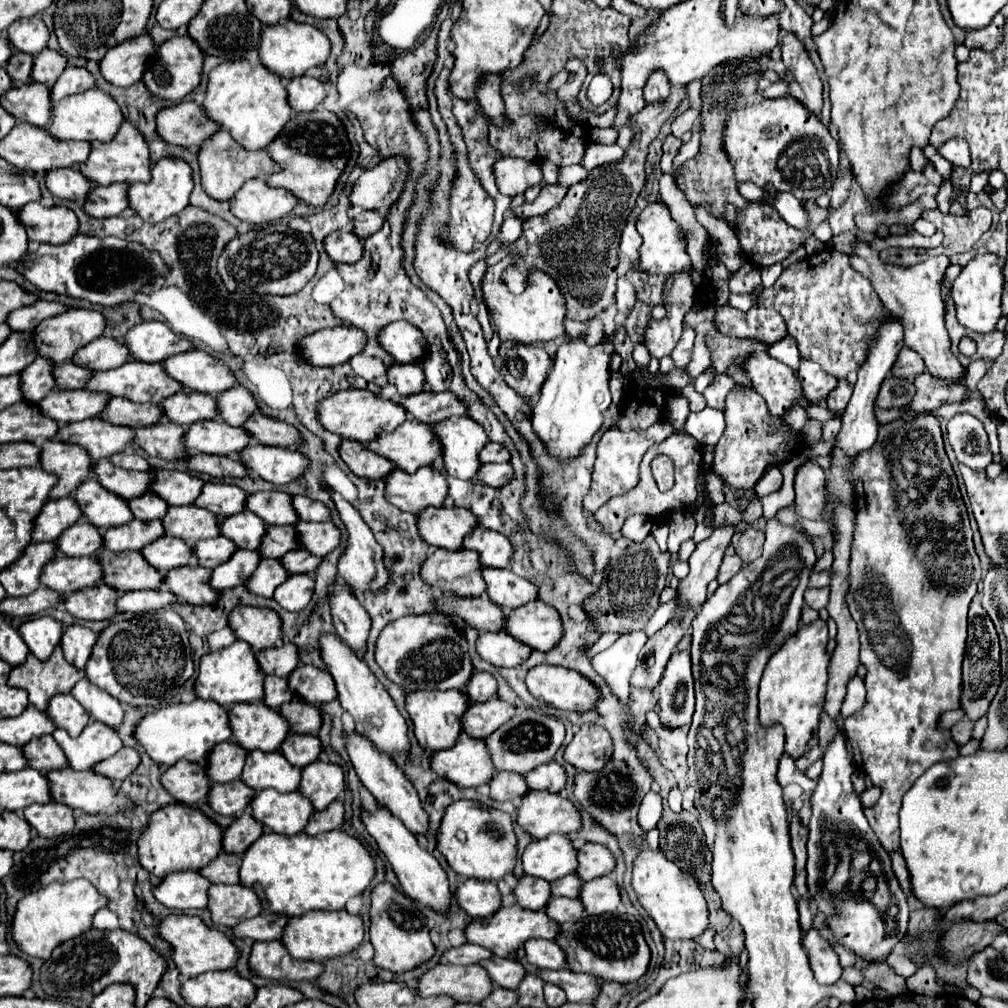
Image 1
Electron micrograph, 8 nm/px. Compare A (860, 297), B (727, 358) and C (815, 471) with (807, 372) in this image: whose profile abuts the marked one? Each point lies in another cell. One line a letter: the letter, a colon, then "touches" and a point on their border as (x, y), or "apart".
A: touches (821, 368)
B: apart
C: apart

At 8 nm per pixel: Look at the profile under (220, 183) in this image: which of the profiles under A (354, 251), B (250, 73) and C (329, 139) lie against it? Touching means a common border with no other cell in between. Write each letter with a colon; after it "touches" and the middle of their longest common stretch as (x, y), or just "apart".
A: apart
B: touches (239, 143)
C: touches (274, 161)

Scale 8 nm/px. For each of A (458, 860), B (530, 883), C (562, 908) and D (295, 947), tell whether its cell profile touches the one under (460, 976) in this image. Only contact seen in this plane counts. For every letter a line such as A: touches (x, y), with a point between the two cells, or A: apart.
A: apart
B: apart
C: apart
D: apart

